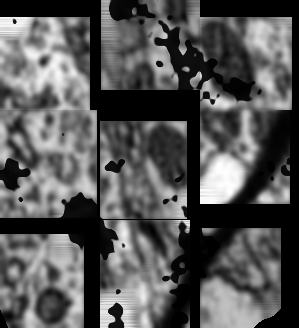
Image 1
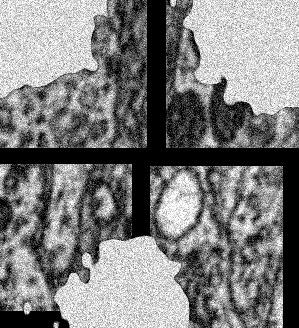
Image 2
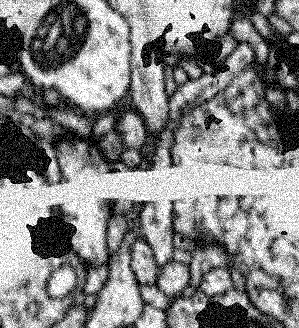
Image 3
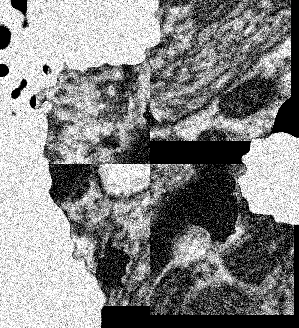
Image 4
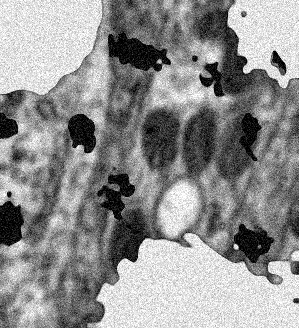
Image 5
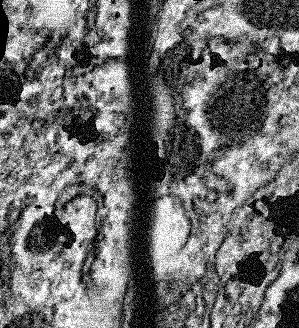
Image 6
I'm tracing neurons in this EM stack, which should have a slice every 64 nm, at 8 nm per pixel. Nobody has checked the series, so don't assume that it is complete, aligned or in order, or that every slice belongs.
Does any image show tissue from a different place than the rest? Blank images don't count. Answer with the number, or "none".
3

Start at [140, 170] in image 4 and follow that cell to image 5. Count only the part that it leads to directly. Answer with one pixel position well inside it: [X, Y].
[179, 210]

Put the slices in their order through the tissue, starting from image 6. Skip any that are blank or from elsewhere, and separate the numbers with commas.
6, 2, 1, 5, 4

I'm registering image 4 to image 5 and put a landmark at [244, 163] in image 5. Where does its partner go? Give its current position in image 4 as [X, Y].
[216, 19]

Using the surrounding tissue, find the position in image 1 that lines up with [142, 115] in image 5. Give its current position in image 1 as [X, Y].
[144, 139]

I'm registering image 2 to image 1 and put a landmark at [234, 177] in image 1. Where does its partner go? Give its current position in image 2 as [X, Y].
[189, 201]

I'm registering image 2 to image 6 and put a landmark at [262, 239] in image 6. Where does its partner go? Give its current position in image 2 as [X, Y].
[272, 200]

